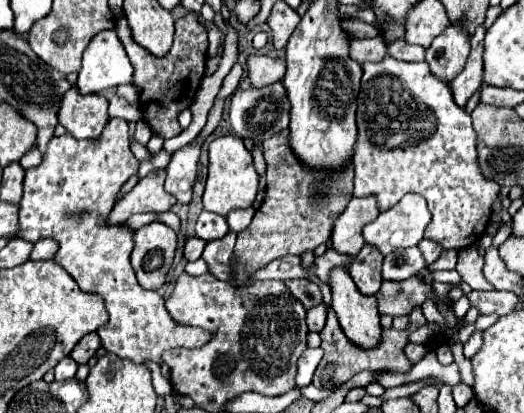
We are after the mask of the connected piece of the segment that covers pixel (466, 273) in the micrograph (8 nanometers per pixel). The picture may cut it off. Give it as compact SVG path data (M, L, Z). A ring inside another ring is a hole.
M462 249L458 253L458 265L456 271L460 277L472 287L472 289L494 289L484 277L482 277L482 267L484 267L484 257L474 249Z

